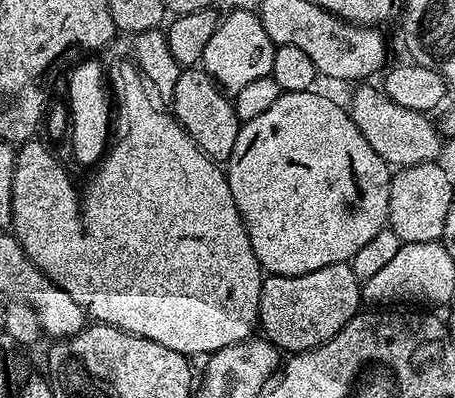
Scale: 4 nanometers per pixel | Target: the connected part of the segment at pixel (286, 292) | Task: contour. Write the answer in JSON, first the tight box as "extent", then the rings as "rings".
{"extent":[259,263,362,352],"rings":[[[348,263],[326,265],[326,269],[301,275],[268,275],[260,285],[259,326],[281,352],[309,351],[330,341],[358,314],[362,307],[361,284]]]}

